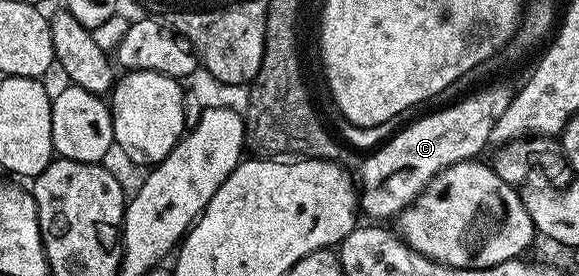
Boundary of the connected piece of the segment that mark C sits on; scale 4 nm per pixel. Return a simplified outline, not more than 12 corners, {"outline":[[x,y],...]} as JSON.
{"outline":[[502,81],[407,122],[362,163],[360,207],[390,221],[448,165],[478,159]]}

